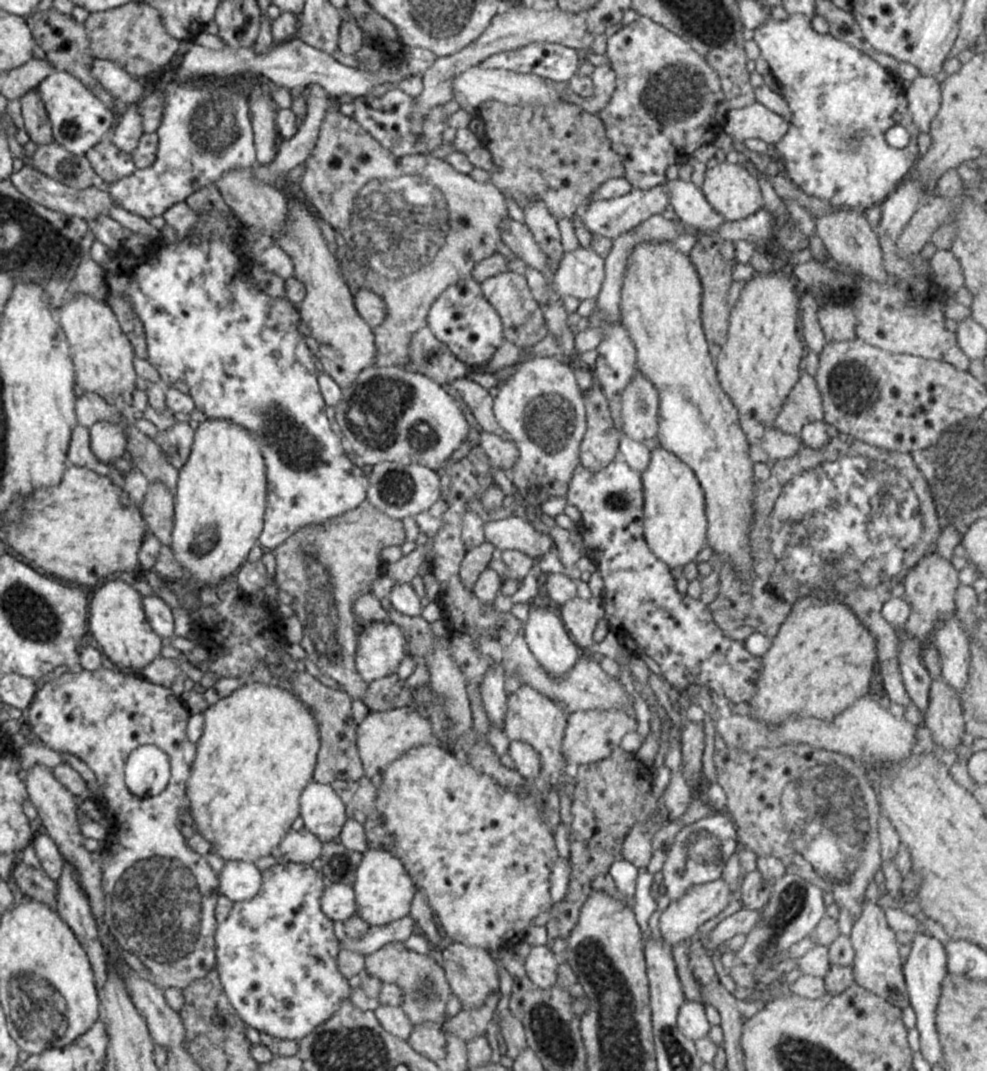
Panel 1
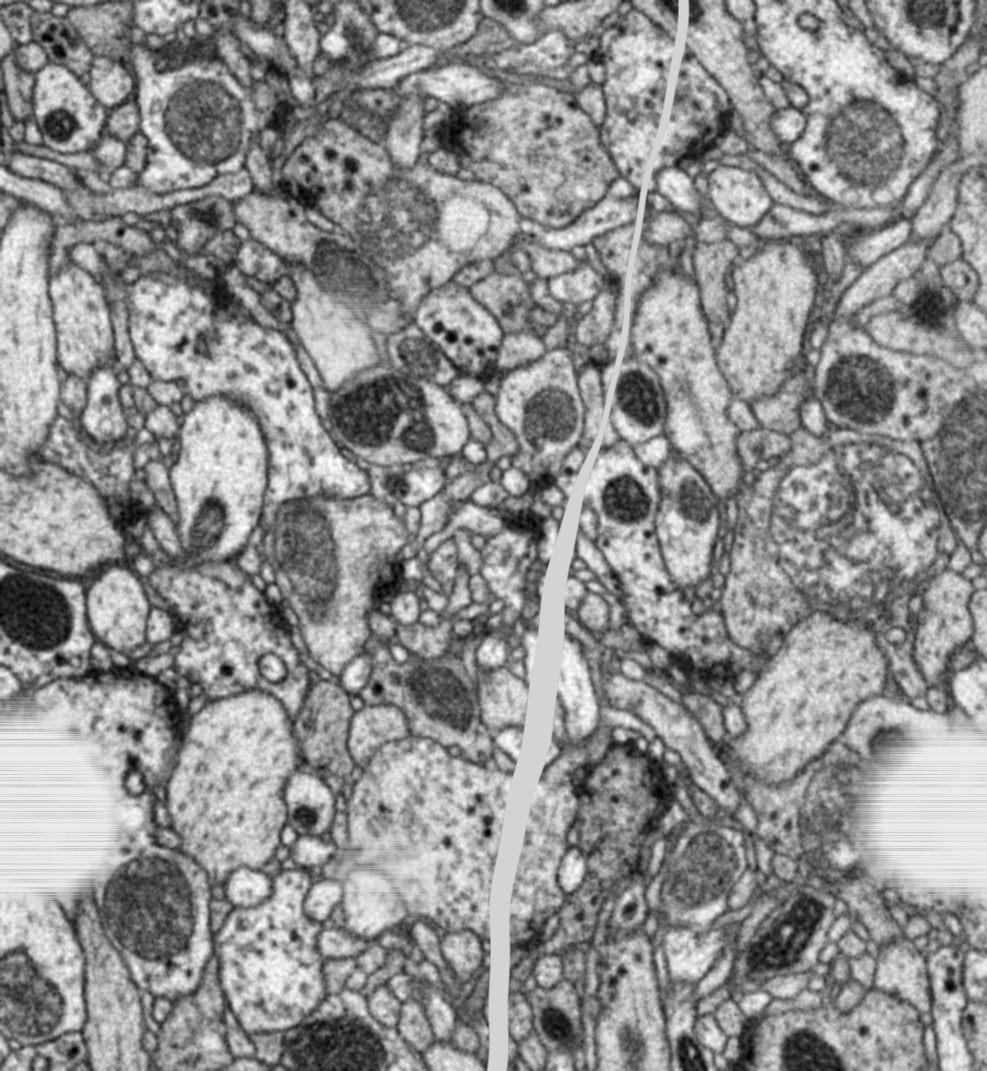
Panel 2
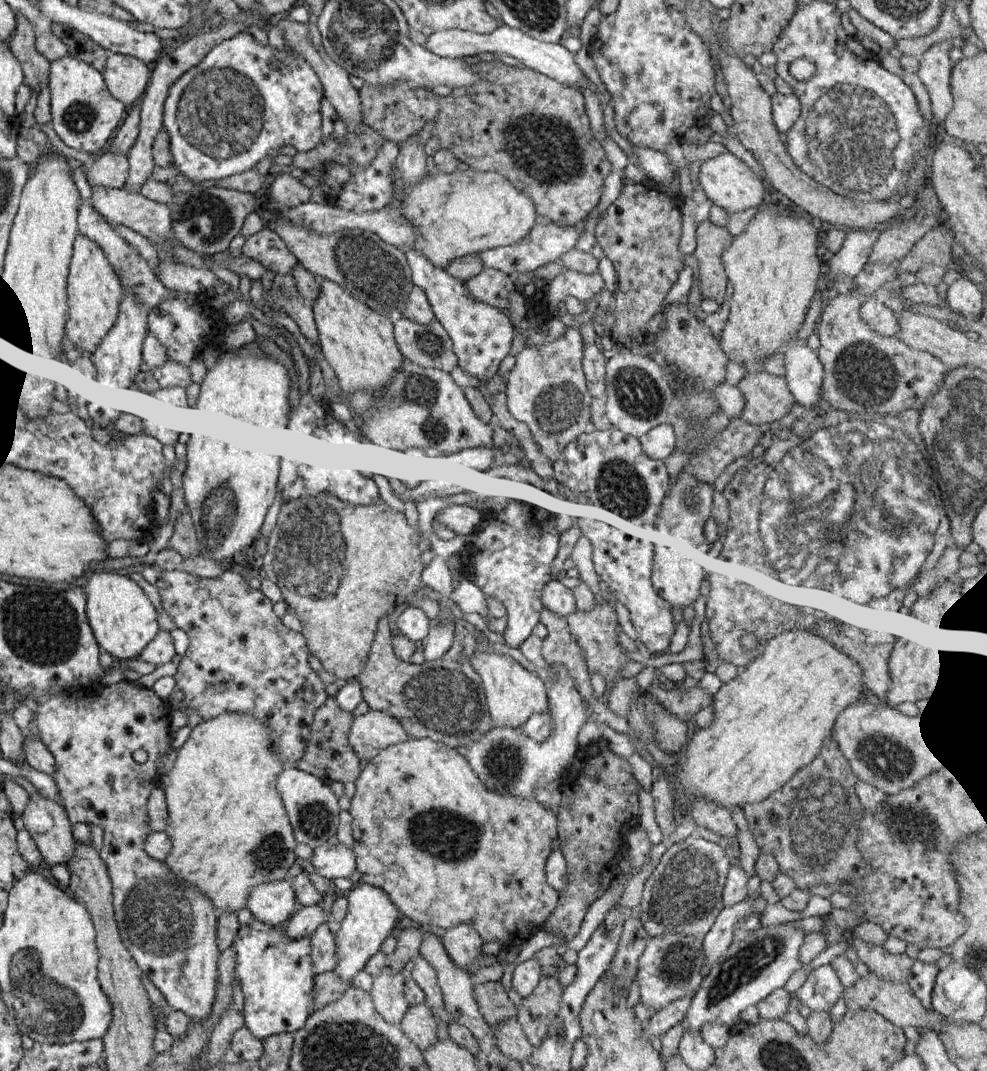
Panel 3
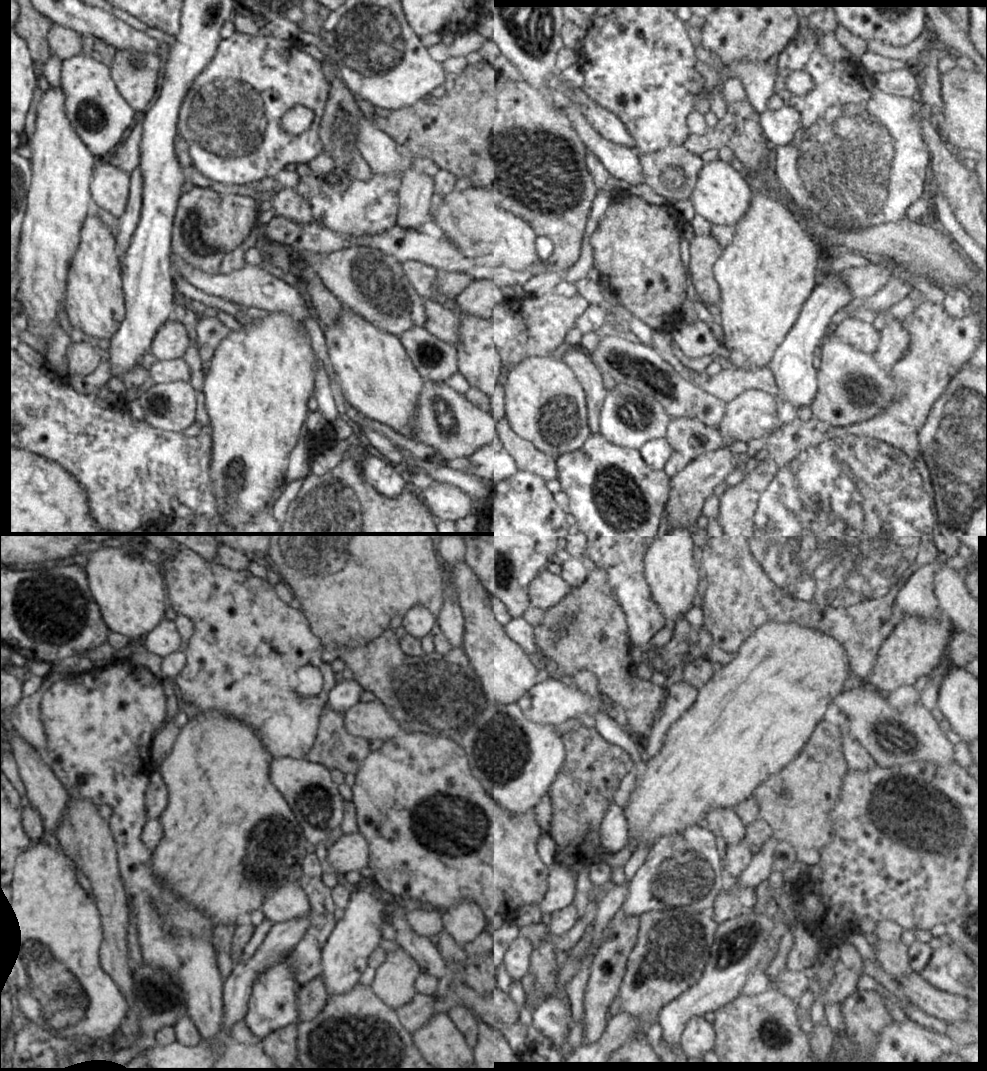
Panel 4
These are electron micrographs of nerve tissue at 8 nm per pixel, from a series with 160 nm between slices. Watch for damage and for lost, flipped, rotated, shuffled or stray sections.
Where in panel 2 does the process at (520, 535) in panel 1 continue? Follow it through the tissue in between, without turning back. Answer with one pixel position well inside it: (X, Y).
(484, 522)

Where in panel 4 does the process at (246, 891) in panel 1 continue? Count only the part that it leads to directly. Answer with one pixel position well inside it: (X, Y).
(290, 902)

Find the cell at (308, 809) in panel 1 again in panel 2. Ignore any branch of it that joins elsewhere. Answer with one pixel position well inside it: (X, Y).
(311, 805)

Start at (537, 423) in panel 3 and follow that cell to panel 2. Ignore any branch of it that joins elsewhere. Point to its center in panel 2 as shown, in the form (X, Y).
(542, 404)

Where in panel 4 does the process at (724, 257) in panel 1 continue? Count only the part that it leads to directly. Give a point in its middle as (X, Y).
(705, 251)

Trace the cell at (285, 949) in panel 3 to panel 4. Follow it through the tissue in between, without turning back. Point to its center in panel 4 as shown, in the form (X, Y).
(274, 1001)

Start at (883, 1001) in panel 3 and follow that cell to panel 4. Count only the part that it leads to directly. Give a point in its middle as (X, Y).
(936, 1002)

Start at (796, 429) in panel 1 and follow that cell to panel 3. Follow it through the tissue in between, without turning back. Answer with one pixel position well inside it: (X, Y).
(768, 398)

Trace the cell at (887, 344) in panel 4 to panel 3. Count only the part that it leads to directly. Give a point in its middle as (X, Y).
(955, 349)

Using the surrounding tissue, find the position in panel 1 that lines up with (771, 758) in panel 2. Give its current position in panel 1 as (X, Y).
(753, 755)

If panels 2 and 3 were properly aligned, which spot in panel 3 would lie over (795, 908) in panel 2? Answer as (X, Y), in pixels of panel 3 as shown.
(776, 918)

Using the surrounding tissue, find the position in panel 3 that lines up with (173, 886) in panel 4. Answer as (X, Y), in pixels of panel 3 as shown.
(172, 894)

